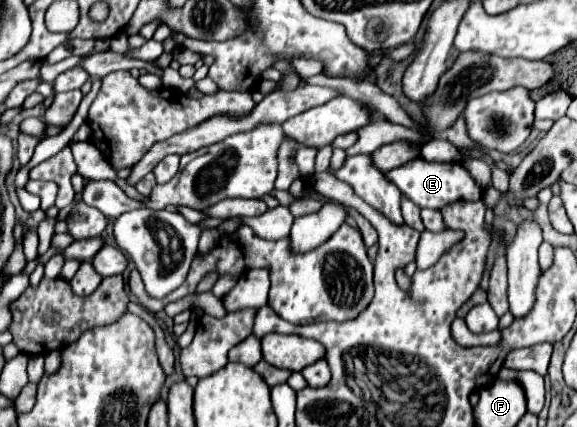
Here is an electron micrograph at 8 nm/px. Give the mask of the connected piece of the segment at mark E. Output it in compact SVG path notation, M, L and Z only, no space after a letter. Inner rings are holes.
M414 158L408 164L402 164L400 168L394 168L384 174L408 200L412 200L420 208L434 208L440 210L446 204L452 204L456 200L480 200L482 188L472 180L468 170L460 164L438 164L438 162L426 162L422 158Z

